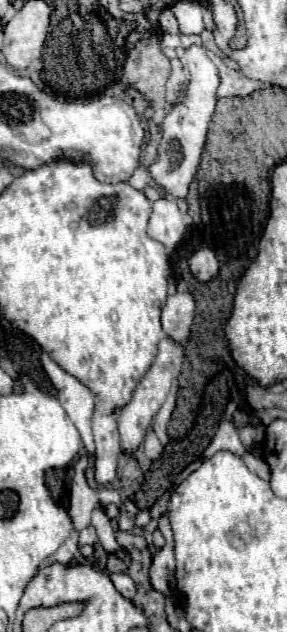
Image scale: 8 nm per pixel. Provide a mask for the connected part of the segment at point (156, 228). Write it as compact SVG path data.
M160 197L152 205L152 215L148 221L148 235L160 241L164 247L176 247L186 231L182 211L174 199Z

